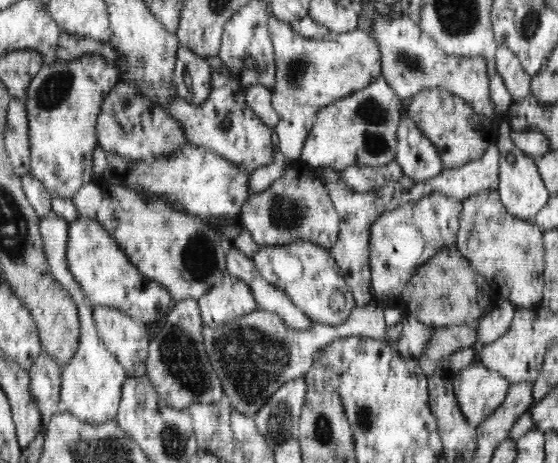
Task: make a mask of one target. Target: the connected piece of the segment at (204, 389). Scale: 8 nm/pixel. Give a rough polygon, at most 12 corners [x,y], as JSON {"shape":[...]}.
{"shape":[[196,300],[175,302],[145,374],[174,409],[224,397]]}

